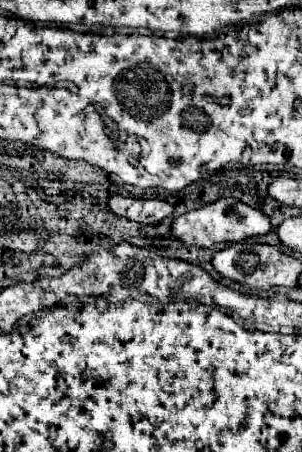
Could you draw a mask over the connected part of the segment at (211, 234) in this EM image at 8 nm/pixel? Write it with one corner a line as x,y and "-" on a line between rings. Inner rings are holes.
218,198
216,202
210,202
198,210
190,210
178,216
172,224
172,232
176,238
180,238
188,246
200,248
210,248
212,244
218,242
240,242
252,236
264,236
270,230
272,230
270,218
262,210
256,210
236,198

